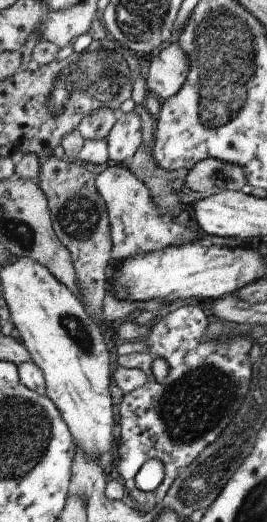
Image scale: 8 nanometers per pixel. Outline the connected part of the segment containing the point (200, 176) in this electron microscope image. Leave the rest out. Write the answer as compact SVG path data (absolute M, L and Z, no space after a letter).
M207 158L188 171L182 184L193 191L212 196L225 190L239 191L247 183L245 170L239 164Z

